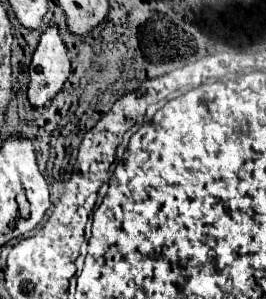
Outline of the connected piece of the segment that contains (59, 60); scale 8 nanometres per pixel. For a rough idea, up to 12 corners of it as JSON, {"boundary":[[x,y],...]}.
{"boundary":[[56,24],[42,30],[30,64],[28,98],[44,106],[70,74]]}

